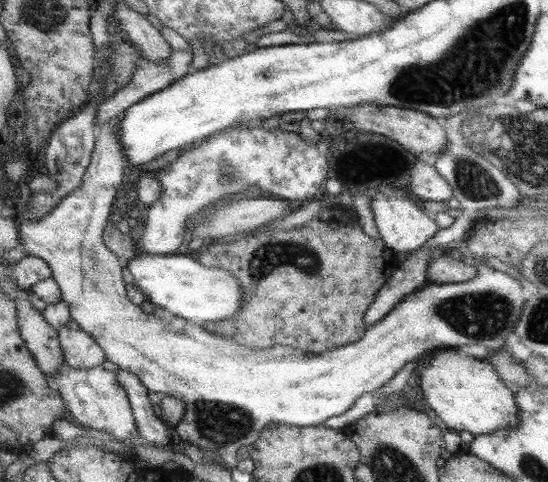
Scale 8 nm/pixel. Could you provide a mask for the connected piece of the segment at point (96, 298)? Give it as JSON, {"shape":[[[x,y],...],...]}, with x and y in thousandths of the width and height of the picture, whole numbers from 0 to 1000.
{"shape":[[[206,245],[188,261],[184,280],[177,284],[170,330],[148,388],[109,415],[99,438],[84,450],[35,461],[40,512],[51,529],[77,535],[93,552],[99,581],[109,591],[115,624],[128,637],[131,662],[181,710],[195,734],[195,747],[248,776],[277,813],[299,815],[303,826],[332,828],[341,838],[341,857],[316,888],[319,902],[363,929],[394,936],[403,942],[411,965],[431,967],[438,954],[431,938],[442,925],[462,923],[476,896],[496,878],[580,884],[600,867],[631,859],[653,826],[704,799],[741,751],[770,739],[774,726],[861,714],[876,714],[887,726],[914,726],[920,705],[940,685],[953,654],[958,631],[949,585],[920,564],[891,554],[880,541],[863,539],[856,539],[856,546],[867,554],[867,573],[858,581],[777,587],[735,614],[690,670],[670,678],[661,705],[584,734],[515,714],[482,726],[449,722],[425,701],[409,705],[376,689],[369,676],[343,672],[336,660],[303,662],[281,649],[270,651],[239,624],[232,604],[228,544],[215,537],[190,502],[190,483],[204,446],[204,423],[223,373],[230,371],[232,332],[217,293],[217,245]]]}

